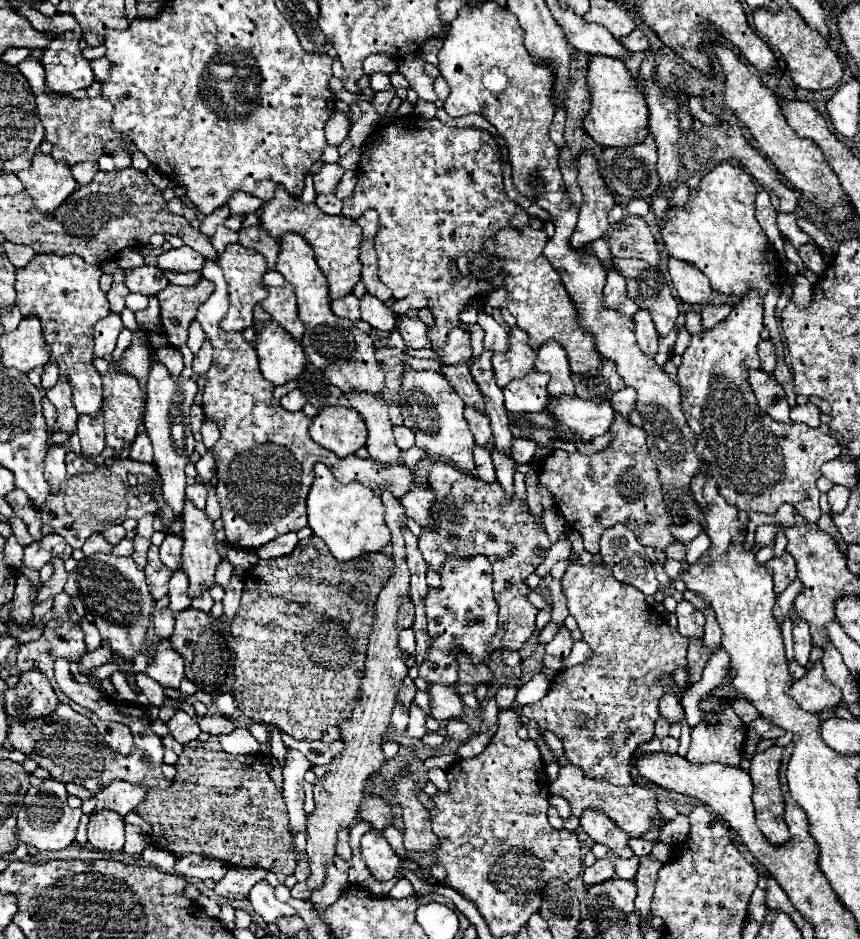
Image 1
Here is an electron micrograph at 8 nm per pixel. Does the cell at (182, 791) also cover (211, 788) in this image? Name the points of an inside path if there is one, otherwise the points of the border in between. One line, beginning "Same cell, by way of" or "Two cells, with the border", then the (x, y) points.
Same cell, by way of (196, 792)

